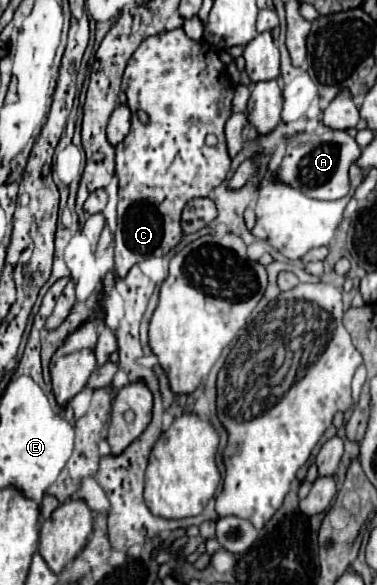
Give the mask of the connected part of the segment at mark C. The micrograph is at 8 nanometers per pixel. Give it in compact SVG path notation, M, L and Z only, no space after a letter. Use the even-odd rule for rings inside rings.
M179 26L179 28L175 28L175 30L157 34L157 36L153 36L153 38L147 38L145 42L141 42L141 46L133 52L133 58L129 60L129 64L127 64L127 68L125 68L125 74L123 74L123 90L125 90L125 94L127 94L127 106L131 108L131 114L133 114L133 116L131 116L131 132L125 136L123 142L119 142L119 144L115 146L115 150L117 150L115 174L117 174L117 178L119 178L119 206L117 206L117 230L115 230L115 246L113 246L113 248L115 248L115 252L113 252L113 260L115 260L113 274L119 276L119 278L123 278L123 276L131 270L131 266L135 266L135 264L139 264L139 262L143 262L143 260L147 260L147 258L151 258L151 256L165 256L173 246L177 246L179 240L181 240L181 224L179 224L179 220L181 220L181 210L183 210L183 206L185 206L189 200L193 200L193 198L205 198L205 196L209 196L209 192L211 192L213 188L217 188L217 186L225 180L227 170L229 170L229 164L231 164L231 158L229 158L229 154L227 154L225 128L223 128L223 126L225 126L227 118L229 118L231 112L233 112L233 90L235 90L235 86L233 86L233 82L229 80L227 68L225 68L223 60L219 58L217 50L215 50L215 48L209 48L209 44L205 44L203 40L197 42L197 40L187 38L187 34L183 32L183 26ZM139 110L143 110L143 112L149 116L149 122L147 122L147 124L143 124L143 122L139 120L139 116L137 116ZM209 134L215 134L215 136L217 136L217 144L215 144L215 146L207 146L207 144L205 144L205 138L207 138Z

